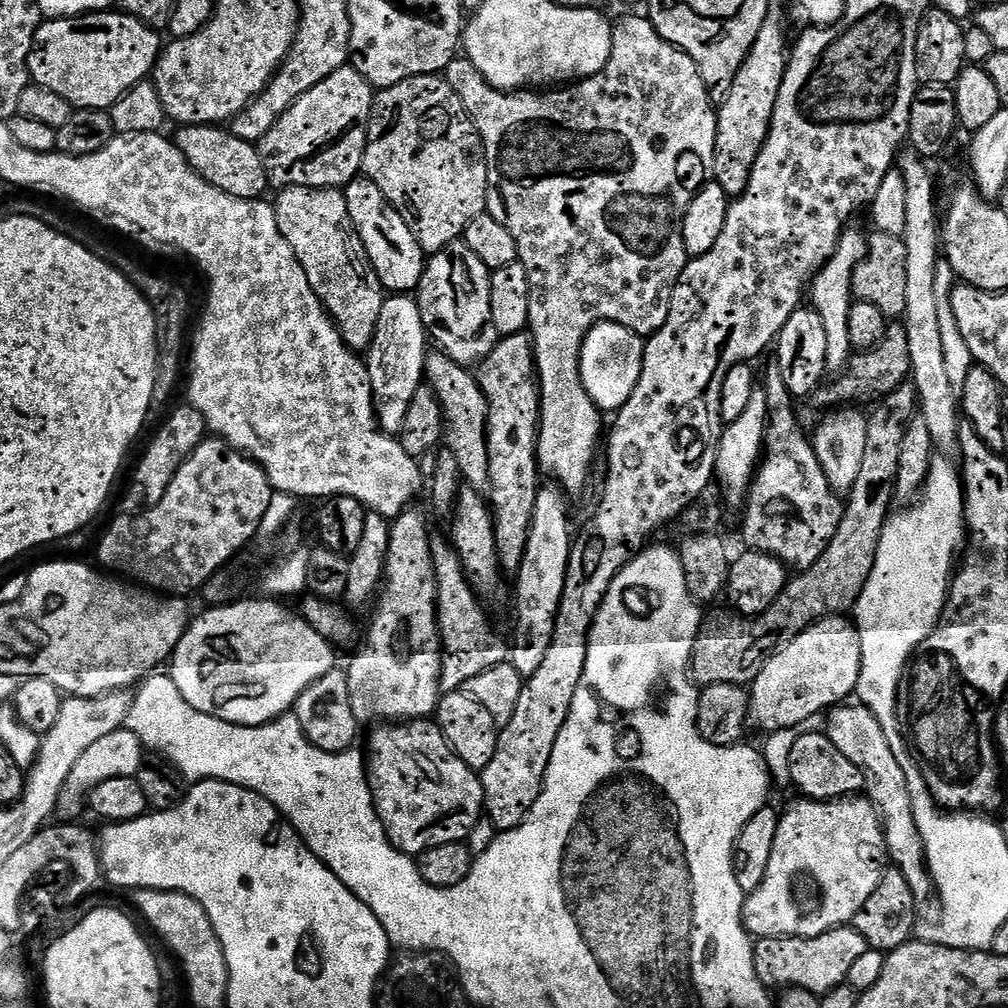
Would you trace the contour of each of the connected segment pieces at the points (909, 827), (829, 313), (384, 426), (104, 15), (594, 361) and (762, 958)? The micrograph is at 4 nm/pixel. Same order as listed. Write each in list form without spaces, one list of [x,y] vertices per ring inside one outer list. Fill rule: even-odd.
[[[850,705],[837,706],[827,713],[828,720],[824,726],[826,734],[830,742],[834,742],[834,746],[838,746],[838,750],[842,750],[842,754],[864,775],[863,791],[866,799],[876,807],[880,814],[880,824],[884,828],[887,859],[899,870],[902,878],[906,878],[914,898],[918,902],[924,902],[928,895],[933,895],[934,885],[924,859],[922,834],[918,834],[918,826],[914,822],[906,774],[902,774],[902,766],[898,766],[898,760],[894,758],[894,752],[886,742],[886,734],[874,714],[864,705]]]
[[[845,231],[836,245],[836,252],[816,273],[810,284],[810,304],[822,318],[822,326],[826,326],[826,354],[828,368],[842,369],[849,363],[853,355],[852,339],[848,329],[848,318],[852,315],[854,297],[852,295],[852,275],[856,267],[862,262],[865,252],[868,251],[868,242],[865,233]]]
[[[408,294],[389,295],[378,314],[378,326],[374,330],[372,344],[366,350],[372,405],[376,407],[382,431],[397,434],[402,430],[411,398],[425,379],[424,361],[429,348],[430,337],[424,317],[420,315],[420,305]]]
[[[120,10],[89,12],[82,16],[69,16],[67,18],[48,18],[37,27],[35,34],[32,35],[32,48],[28,52],[28,75],[35,87],[52,90],[54,94],[66,98],[69,104],[76,108],[103,108],[108,110],[111,109],[114,102],[118,102],[118,98],[122,98],[122,94],[126,94],[126,90],[130,90],[138,81],[145,79],[156,67],[156,57],[162,51],[162,43],[160,44],[160,40],[156,36],[159,35],[148,25],[136,20],[133,16],[124,15],[123,11]]]
[[[601,322],[595,324],[586,334],[580,347],[580,376],[586,394],[596,403],[596,407],[604,414],[615,414],[628,401],[630,394],[634,394],[634,386],[638,384],[642,362],[644,361],[645,341],[621,324]]]
[[[841,926],[814,938],[805,936],[766,936],[755,941],[752,958],[761,983],[772,990],[805,988],[817,994],[845,983],[850,965],[868,949],[866,938],[856,928]]]

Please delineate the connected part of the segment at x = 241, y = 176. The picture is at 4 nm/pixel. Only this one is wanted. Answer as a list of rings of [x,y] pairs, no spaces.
[[[189,124],[175,129],[174,143],[188,163],[206,182],[239,200],[255,200],[265,195],[268,175],[262,166],[256,144],[238,138],[227,127],[211,124]]]

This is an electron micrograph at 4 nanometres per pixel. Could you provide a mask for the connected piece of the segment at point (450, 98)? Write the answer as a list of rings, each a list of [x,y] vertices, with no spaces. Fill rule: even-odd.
[[[436,74],[406,78],[375,93],[368,119],[368,141],[362,172],[376,183],[378,190],[382,190],[389,209],[404,221],[413,238],[428,254],[457,243],[468,224],[485,211],[488,203],[488,166],[480,137],[454,90],[447,80]]]

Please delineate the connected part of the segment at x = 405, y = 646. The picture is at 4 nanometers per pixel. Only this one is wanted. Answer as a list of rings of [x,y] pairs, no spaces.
[[[405,510],[391,521],[383,579],[375,601],[376,613],[368,624],[364,645],[346,665],[350,710],[360,726],[431,717],[442,695],[441,640],[432,547],[423,518],[412,511]]]

